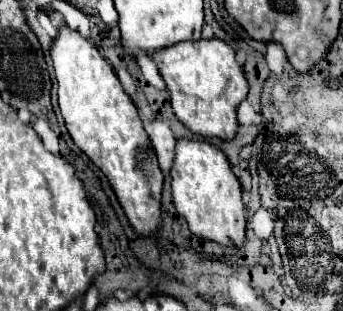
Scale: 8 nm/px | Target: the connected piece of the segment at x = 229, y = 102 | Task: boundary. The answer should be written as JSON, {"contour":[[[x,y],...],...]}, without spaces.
{"contour":[[[199,40],[199,42],[181,42],[169,46],[167,50],[159,50],[153,54],[153,60],[159,66],[163,80],[167,82],[167,90],[171,96],[171,106],[179,122],[183,122],[193,134],[205,138],[233,140],[237,134],[237,106],[249,92],[249,84],[245,80],[243,68],[235,60],[235,50],[221,40]]]}

